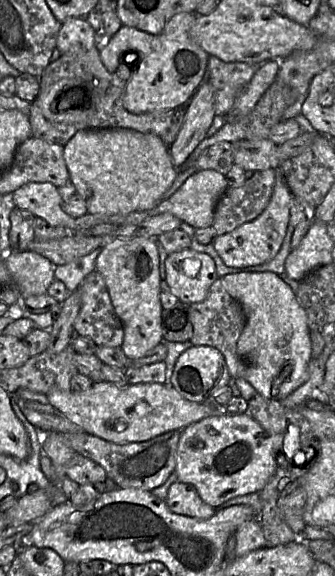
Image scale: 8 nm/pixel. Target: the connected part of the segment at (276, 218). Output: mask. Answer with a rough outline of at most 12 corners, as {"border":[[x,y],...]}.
{"border":[[277,170],[256,219],[214,238],[225,265],[271,261],[286,236],[293,197]]}

